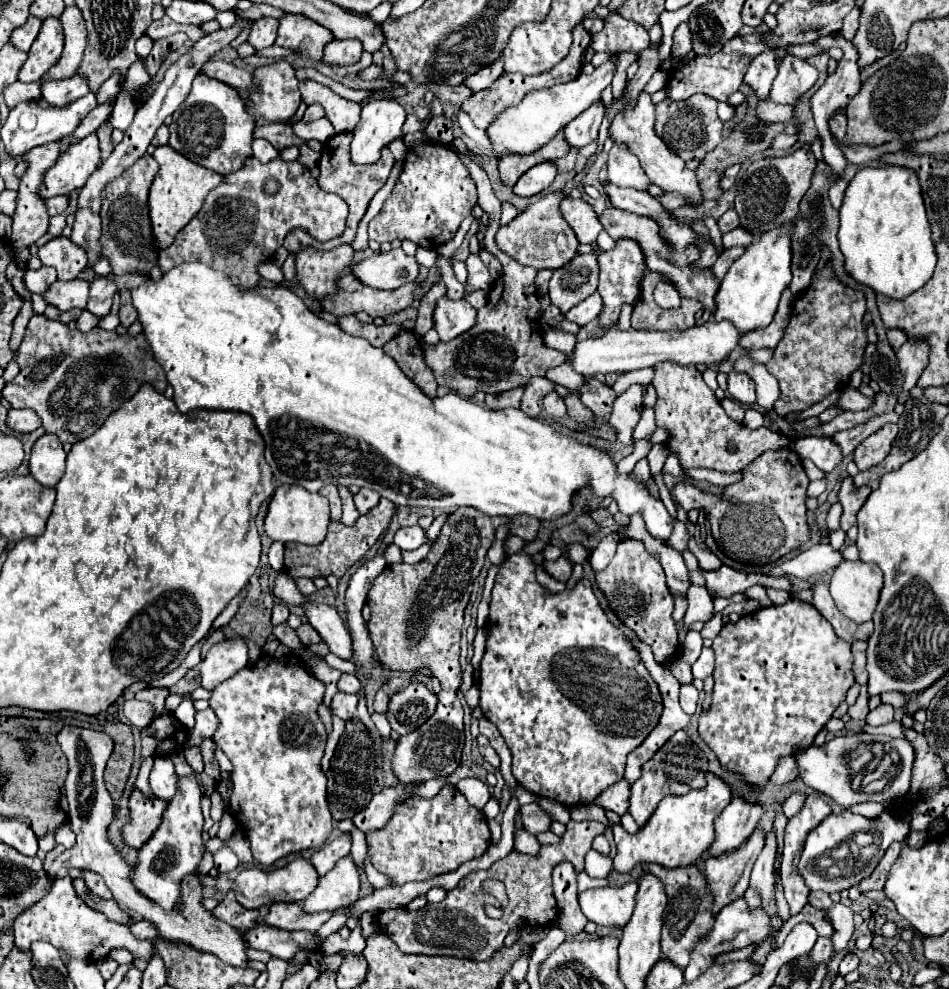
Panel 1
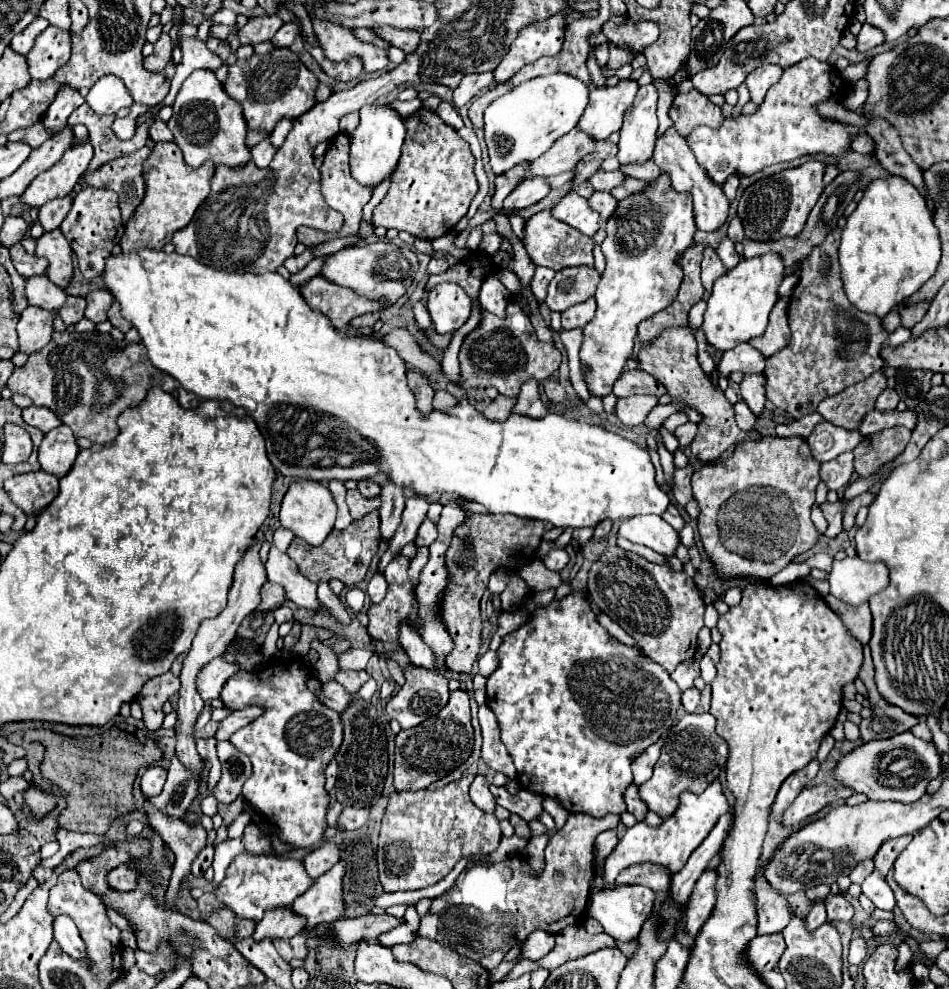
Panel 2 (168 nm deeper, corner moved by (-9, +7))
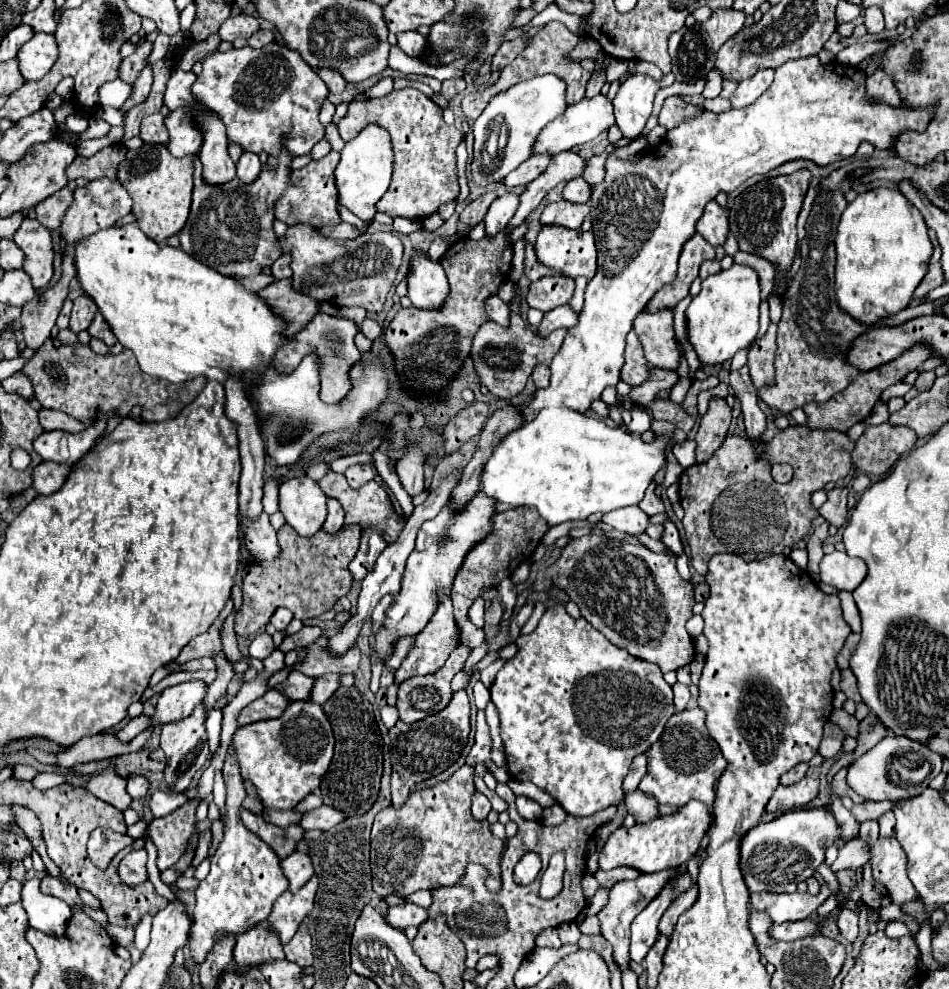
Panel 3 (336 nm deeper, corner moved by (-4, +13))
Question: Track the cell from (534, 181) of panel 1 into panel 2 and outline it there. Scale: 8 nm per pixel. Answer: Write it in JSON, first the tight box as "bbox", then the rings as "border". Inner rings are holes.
{"bbox":[503,177,549,211],"border":[[[529,177],[529,179],[523,179],[511,191],[511,195],[503,201],[503,207],[507,211],[517,211],[517,209],[523,209],[541,201],[547,193],[549,193],[547,177]]]}

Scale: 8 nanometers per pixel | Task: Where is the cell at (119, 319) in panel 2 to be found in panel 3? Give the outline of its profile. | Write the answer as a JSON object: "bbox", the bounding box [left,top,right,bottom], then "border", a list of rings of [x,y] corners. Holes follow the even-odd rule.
{"bbox":[88,313,116,347],"border":[[[96,313],[92,325],[88,327],[88,333],[90,333],[90,337],[102,339],[108,347],[112,347],[116,343],[116,337],[112,335],[112,331],[108,331],[108,323],[104,323],[104,317],[100,313]]]}

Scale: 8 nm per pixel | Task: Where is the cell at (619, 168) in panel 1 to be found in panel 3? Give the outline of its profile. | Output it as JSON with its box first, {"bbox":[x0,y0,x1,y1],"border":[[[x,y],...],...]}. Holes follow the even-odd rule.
{"bbox":[612,73,675,139],"border":[[[632,73],[620,83],[612,105],[616,125],[620,127],[624,137],[636,139],[642,133],[648,117],[652,115],[652,101],[656,93],[662,87],[668,87],[675,82],[674,74],[669,74],[671,79],[670,75],[664,75],[660,81],[654,81],[650,75]]]}

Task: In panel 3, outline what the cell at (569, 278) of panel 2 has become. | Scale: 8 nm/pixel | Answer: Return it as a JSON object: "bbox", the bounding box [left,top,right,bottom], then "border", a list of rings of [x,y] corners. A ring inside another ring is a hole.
{"bbox":[526,277,574,311],"border":[[[542,277],[534,281],[528,289],[526,303],[528,307],[540,309],[540,311],[552,311],[554,307],[566,305],[574,293],[574,279],[568,277]]]}

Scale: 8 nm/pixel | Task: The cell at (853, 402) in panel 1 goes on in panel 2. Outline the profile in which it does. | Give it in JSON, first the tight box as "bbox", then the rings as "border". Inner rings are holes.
{"bbox":[875,389,899,411],"border":[[[885,389],[881,393],[881,397],[877,397],[877,401],[875,401],[875,409],[885,409],[885,411],[895,409],[897,403],[899,403],[899,395],[893,389]]]}

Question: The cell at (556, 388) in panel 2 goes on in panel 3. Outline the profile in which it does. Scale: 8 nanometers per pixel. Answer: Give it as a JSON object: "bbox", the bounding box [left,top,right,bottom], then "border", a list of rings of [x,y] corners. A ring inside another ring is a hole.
{"bbox":[532,363,550,387],"border":[[[538,363],[534,367],[534,371],[532,371],[532,381],[534,381],[536,387],[548,387],[548,383],[550,383],[550,369],[548,369],[548,365]]]}

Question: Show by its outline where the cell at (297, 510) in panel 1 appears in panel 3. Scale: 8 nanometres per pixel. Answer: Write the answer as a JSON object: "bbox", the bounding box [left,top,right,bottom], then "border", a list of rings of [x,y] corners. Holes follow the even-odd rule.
{"bbox":[280,477,328,537],"border":[[[292,477],[280,485],[280,511],[286,523],[302,537],[322,529],[328,497],[310,477]]]}

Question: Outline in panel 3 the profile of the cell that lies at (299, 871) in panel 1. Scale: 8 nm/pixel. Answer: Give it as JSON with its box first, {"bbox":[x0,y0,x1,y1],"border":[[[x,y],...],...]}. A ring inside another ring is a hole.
{"bbox":[188,745,288,965],"border":[[[234,745],[228,747],[222,775],[226,783],[224,837],[210,861],[208,877],[196,889],[194,923],[188,937],[188,947],[196,965],[204,963],[218,935],[240,935],[250,927],[262,923],[270,915],[276,897],[280,897],[288,889],[288,879],[284,879],[284,873],[280,871],[280,859],[276,857],[276,853],[260,837],[252,835],[252,831],[248,831],[240,819],[238,811],[242,807],[242,801],[246,799],[246,789]]]}

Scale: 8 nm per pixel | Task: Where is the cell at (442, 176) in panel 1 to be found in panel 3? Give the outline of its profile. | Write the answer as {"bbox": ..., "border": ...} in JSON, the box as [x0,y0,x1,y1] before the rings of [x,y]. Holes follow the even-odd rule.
{"bbox":[338,87,462,219],"border":[[[406,87],[402,91],[392,91],[380,99],[354,101],[348,107],[348,113],[338,123],[340,137],[344,141],[354,139],[366,125],[380,125],[390,133],[394,165],[392,165],[392,183],[388,193],[376,205],[378,211],[394,217],[424,219],[438,211],[440,205],[454,201],[460,193],[458,171],[456,171],[456,145],[462,139],[462,131],[454,125],[446,125],[442,111],[418,89]]]}

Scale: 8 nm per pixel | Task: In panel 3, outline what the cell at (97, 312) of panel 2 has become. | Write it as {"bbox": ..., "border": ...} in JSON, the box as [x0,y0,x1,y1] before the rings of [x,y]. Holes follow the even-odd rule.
{"bbox":[68,295,96,335],"border":[[[80,295],[74,301],[74,309],[72,309],[72,315],[70,315],[68,329],[78,335],[80,331],[84,331],[92,323],[94,315],[96,315],[96,305],[92,303],[92,299],[88,299],[86,295]]]}

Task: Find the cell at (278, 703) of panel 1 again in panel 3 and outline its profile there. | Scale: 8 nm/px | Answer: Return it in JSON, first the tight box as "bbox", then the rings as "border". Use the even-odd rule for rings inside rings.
{"bbox":[234,701,334,809],"border":[[[290,701],[290,707],[280,719],[252,723],[234,733],[240,773],[258,789],[264,807],[294,809],[308,793],[312,793],[322,775],[328,771],[334,735],[322,707],[308,701]]]}

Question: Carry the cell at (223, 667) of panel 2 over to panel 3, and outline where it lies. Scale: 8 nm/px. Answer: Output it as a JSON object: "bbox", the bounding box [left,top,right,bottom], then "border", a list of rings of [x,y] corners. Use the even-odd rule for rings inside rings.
{"bbox":[150,681,208,727],"border":[[[190,681],[164,689],[158,699],[156,713],[150,717],[150,727],[176,723],[192,713],[192,709],[204,699],[208,685],[202,681]]]}

